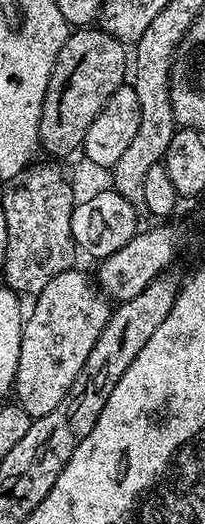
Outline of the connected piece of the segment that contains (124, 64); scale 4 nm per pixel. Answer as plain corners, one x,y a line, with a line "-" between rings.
78,28
66,37
64,48
60,48
52,76
48,80
48,92
42,105
42,119
38,125
38,140
41,149
62,158
65,154
77,151
84,136
96,120
100,108
119,90
128,78
128,50
119,38
114,38
101,28

